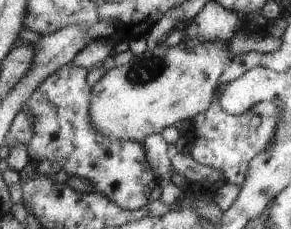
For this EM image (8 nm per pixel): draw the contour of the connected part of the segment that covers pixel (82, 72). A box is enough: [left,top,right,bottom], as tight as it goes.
[22,64,156,210]

